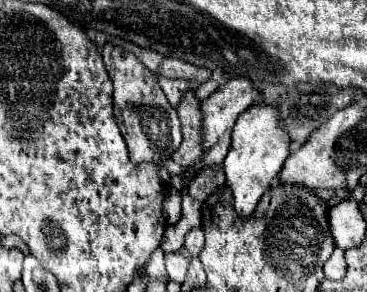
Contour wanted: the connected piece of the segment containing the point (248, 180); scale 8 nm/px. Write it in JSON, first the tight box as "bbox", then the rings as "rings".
{"bbox":[224,103,290,219],"rings":[[[264,103],[252,105],[246,109],[232,127],[232,143],[230,151],[224,159],[224,175],[226,187],[232,191],[234,209],[242,219],[248,219],[264,191],[270,187],[270,181],[280,173],[286,157],[290,155],[290,139],[278,125],[278,111]]]}

